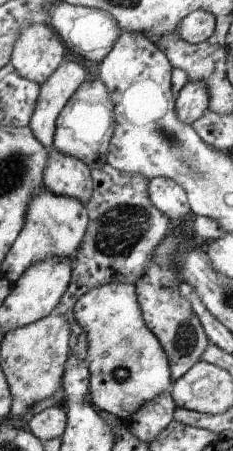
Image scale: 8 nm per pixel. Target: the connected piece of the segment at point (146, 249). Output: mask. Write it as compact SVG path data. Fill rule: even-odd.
M103 165L93 170L94 193L92 199L88 201L88 209L90 209L90 223L86 231L85 240L82 241L81 251L78 252L74 265L73 280L70 282L69 288L64 291L62 301L58 303L58 307L50 313L50 315L63 315L66 321L70 322L72 337L70 339L70 347L75 355L80 359L86 360L88 357L88 333L82 329L82 325L78 323L75 313L75 305L80 298L88 293L91 289L102 287L110 283L136 284L145 275L152 257L154 257L154 249L162 243L162 239L170 233L170 218L158 209L149 194L149 178L142 173L124 173L116 169L113 165Z

